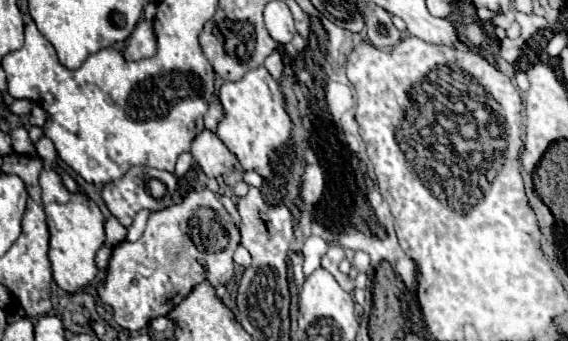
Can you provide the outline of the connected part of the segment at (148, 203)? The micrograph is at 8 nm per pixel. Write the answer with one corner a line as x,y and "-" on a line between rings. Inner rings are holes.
135,166
131,168
123,178
103,186
103,200
113,216
119,218
119,222
129,228
133,224
133,218
139,210
165,210
173,204
171,194
175,192
177,178
171,172
159,172
147,166
-
159,178
169,190
161,200
155,200
149,190
149,180

